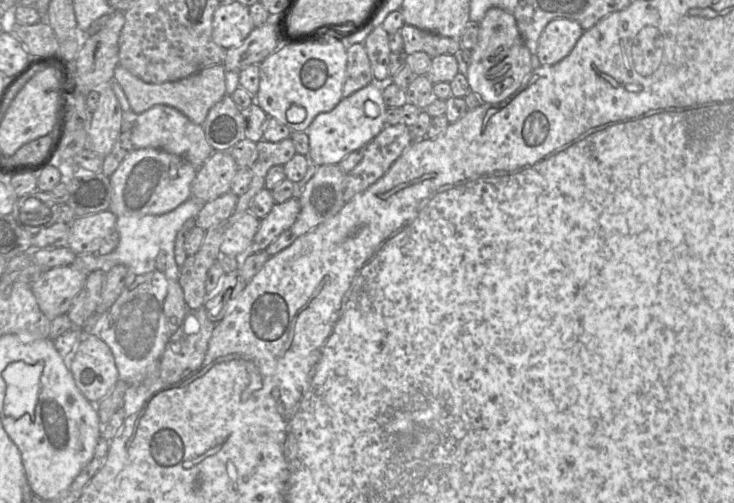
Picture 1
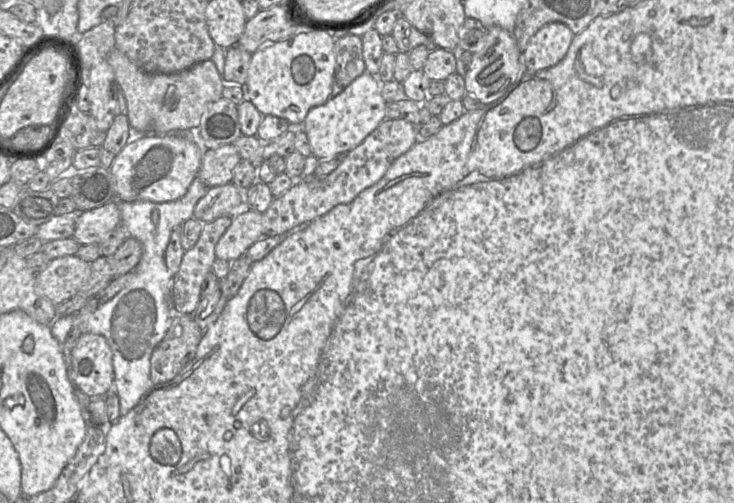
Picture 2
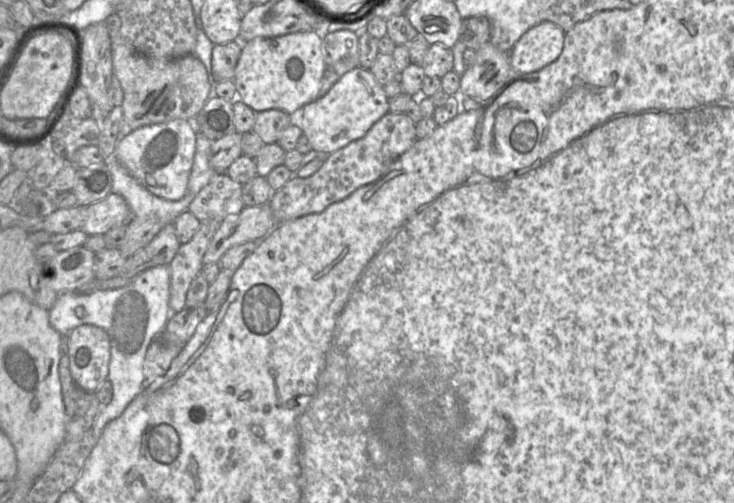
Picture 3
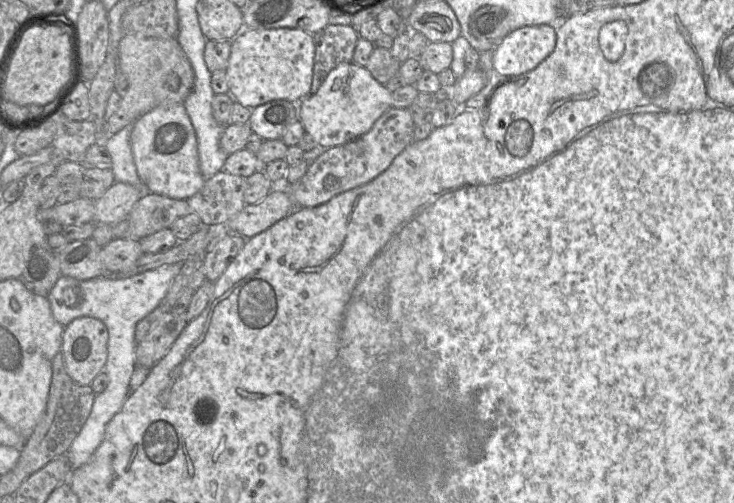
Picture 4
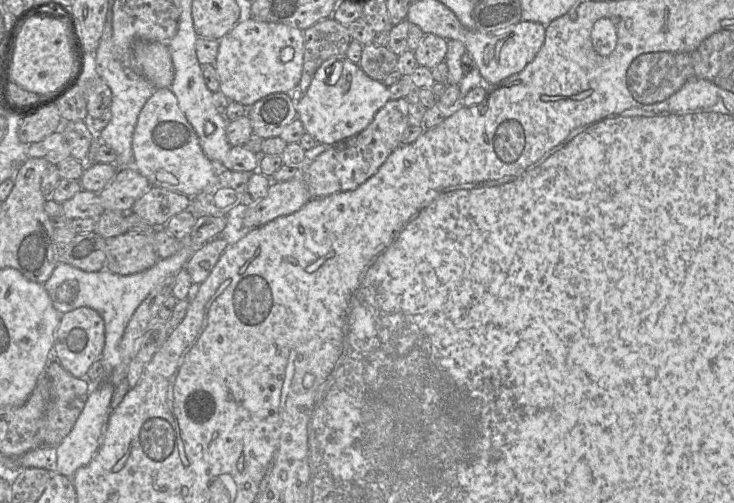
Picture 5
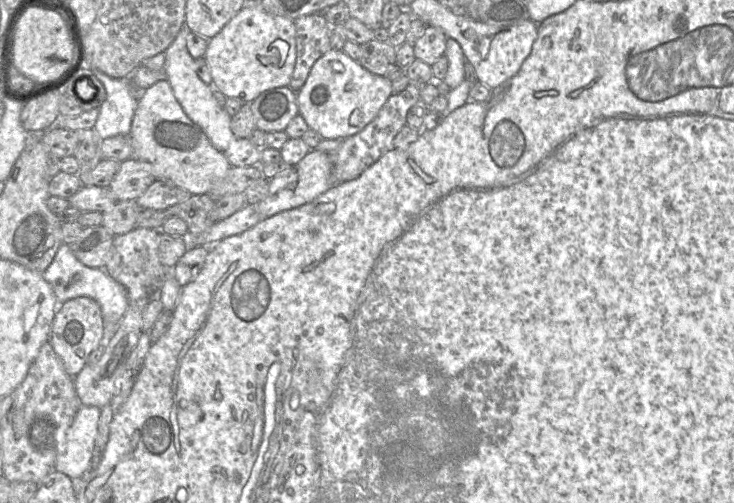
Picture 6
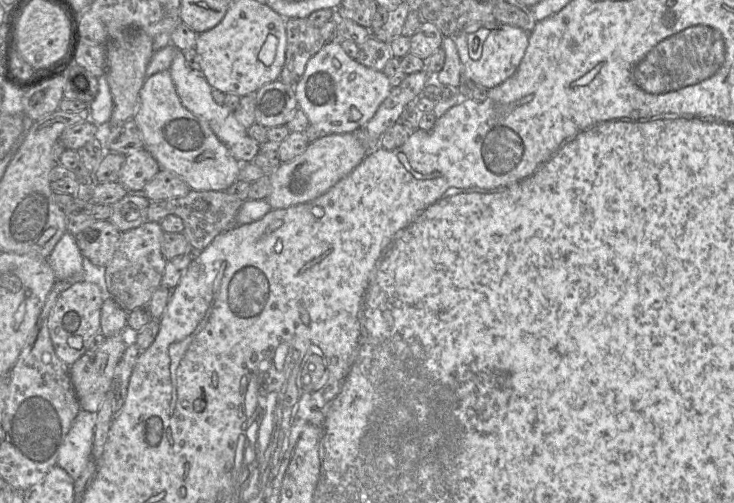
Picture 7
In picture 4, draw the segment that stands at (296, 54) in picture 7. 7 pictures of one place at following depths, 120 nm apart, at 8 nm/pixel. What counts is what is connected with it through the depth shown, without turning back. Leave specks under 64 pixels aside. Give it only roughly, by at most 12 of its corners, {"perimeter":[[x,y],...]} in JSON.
{"perimeter":[[328,24],[312,36],[310,94],[331,70],[353,62],[359,34]]}

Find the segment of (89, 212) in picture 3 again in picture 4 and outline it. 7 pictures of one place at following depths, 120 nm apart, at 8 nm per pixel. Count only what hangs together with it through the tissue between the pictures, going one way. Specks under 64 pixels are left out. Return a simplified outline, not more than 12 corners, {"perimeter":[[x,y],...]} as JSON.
{"perimeter":[[115,181],[95,203],[95,224],[127,218],[141,189]]}

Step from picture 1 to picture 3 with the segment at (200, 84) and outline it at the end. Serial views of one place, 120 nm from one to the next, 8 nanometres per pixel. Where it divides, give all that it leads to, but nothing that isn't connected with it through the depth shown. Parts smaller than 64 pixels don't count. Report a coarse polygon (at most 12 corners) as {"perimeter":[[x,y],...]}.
{"perimeter":[[119,35],[119,140],[147,125],[194,122],[211,97],[194,55],[148,58]]}

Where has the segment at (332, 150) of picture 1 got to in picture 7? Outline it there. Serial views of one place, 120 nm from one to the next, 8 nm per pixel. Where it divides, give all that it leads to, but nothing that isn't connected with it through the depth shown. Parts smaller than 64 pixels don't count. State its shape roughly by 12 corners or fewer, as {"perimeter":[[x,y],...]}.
{"perimeter":[[339,40],[294,85],[323,134],[359,130],[392,87]]}

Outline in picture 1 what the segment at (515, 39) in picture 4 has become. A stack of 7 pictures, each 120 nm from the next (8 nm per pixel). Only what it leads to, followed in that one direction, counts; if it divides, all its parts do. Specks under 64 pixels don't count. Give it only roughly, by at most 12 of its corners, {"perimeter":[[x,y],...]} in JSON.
{"perimeter":[[555,19],[541,33],[534,61],[551,66],[575,47],[584,30]]}

